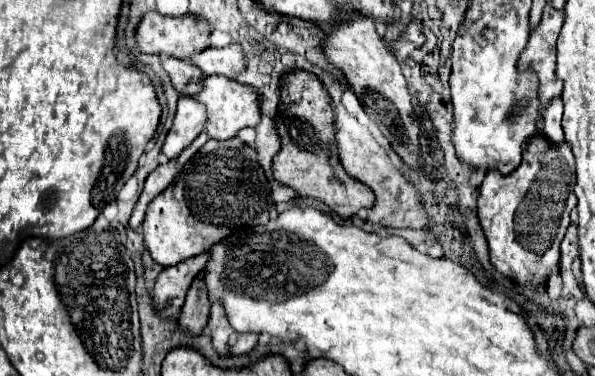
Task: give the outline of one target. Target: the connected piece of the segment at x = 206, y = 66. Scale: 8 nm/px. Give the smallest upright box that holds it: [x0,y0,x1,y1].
[190,44,246,78]

